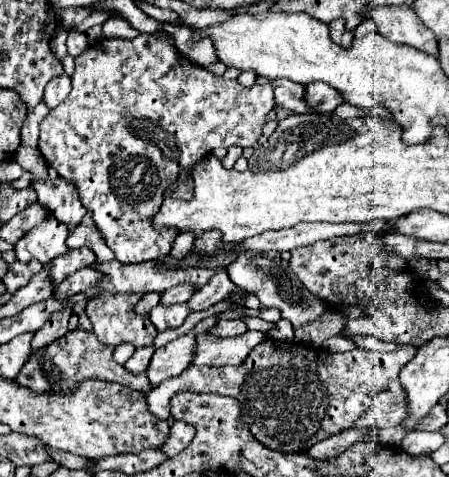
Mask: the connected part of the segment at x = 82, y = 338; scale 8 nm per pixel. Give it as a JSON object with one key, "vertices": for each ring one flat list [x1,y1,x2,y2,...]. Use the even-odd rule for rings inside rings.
{"vertices":[[78,329,78,331,72,331,64,337,60,337,52,345,46,345,44,349,38,349,38,351,30,353,30,357,24,363,24,369,20,369,16,381,22,387,28,387,36,393,58,393,58,391,70,391,80,381,96,377,96,379,126,385,132,391,148,393,148,389,152,389,152,385,148,381,148,375,126,371,122,365,118,365,112,359,112,351,114,351,114,347,108,347,108,345,100,343,92,331,80,331]]}

